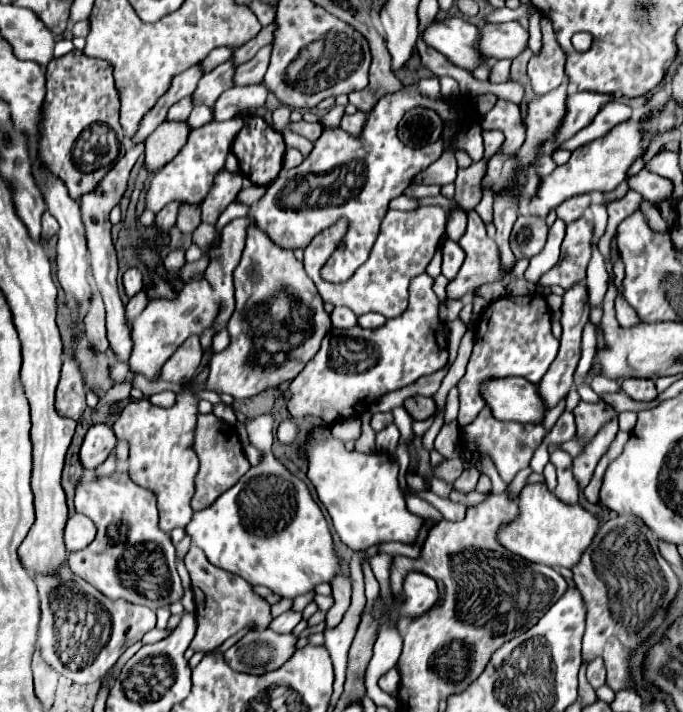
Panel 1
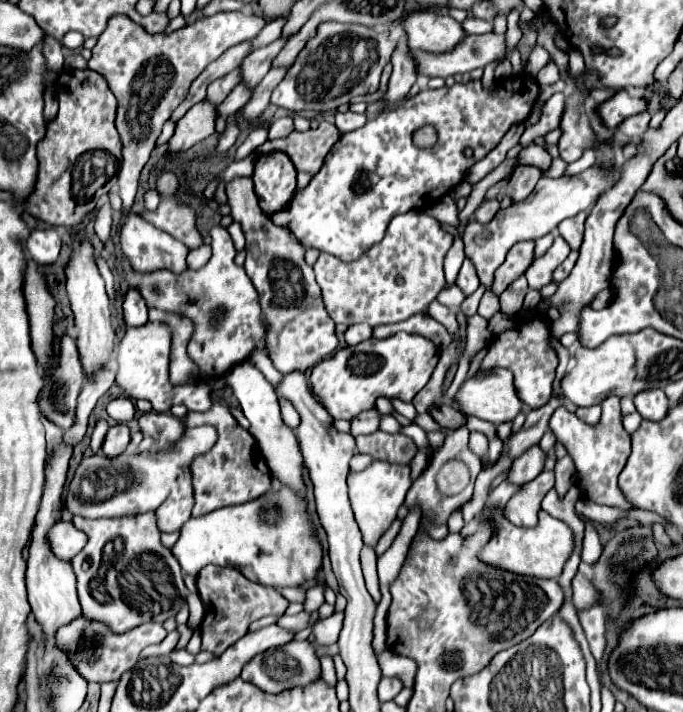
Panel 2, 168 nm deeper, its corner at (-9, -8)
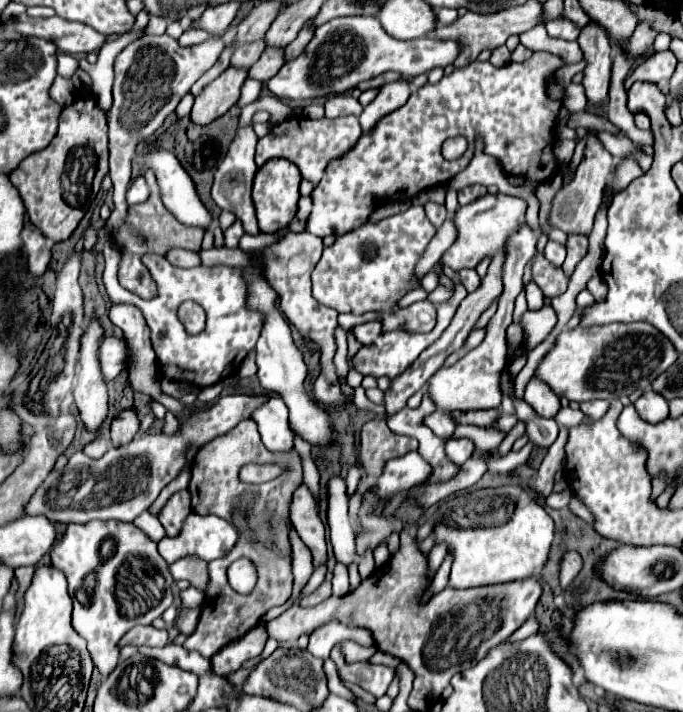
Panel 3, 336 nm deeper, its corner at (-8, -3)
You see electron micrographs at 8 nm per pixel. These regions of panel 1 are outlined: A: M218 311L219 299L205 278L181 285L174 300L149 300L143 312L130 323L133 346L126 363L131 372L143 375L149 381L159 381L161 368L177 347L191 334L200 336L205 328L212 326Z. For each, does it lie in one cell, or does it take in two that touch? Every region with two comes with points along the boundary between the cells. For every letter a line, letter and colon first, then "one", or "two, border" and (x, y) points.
A: one

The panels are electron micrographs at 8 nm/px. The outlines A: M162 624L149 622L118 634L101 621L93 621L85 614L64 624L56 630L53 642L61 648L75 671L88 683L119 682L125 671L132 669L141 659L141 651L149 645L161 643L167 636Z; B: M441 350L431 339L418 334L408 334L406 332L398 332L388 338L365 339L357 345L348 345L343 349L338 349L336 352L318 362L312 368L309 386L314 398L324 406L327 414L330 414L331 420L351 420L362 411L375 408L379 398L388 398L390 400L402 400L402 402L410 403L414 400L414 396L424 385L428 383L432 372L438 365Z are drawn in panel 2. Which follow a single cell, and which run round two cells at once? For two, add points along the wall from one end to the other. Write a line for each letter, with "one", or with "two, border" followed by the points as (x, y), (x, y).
A: one
B: one

